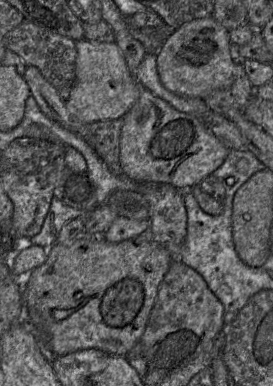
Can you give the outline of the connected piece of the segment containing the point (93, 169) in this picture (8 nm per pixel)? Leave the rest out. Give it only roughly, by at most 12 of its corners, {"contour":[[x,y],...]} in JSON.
{"contour":[[60,124],[50,129],[73,142],[84,157],[98,205],[117,189],[137,190],[138,183],[116,176],[80,135]]}

